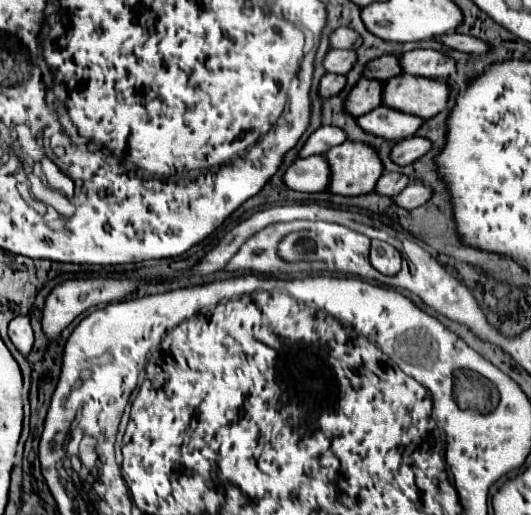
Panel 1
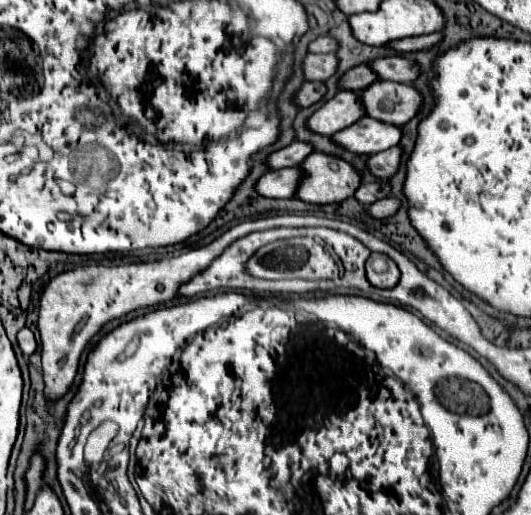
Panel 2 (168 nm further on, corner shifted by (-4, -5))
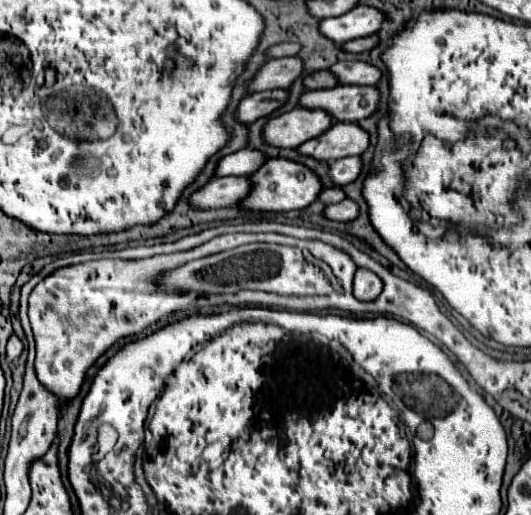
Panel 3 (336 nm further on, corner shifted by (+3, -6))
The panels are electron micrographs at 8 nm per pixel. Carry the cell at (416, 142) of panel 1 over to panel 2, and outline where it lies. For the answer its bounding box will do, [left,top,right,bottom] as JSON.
[367,147,401,179]

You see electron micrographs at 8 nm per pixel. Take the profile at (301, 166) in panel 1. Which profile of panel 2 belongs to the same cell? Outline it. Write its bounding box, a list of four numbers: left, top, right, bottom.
[255,167,301,199]

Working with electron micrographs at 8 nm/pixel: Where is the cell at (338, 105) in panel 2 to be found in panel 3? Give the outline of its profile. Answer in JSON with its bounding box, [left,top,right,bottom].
[264,108,332,148]

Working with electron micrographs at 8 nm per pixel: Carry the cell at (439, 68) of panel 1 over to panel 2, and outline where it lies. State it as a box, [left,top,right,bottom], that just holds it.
[369,57,417,83]

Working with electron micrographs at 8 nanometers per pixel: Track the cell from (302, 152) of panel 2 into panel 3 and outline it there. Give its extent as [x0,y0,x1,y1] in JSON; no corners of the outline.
[218,148,268,176]

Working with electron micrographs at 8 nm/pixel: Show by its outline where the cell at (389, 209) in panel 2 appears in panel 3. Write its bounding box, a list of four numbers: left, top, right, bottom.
[324,198,360,222]

